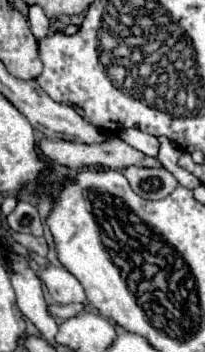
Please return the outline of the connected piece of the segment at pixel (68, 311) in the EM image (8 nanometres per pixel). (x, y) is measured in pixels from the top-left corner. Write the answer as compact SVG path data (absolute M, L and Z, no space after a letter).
M69 304L69 306L48 306L48 312L53 314L53 317L57 318L71 318L73 316L77 316L77 314L81 314L83 312L83 304Z

